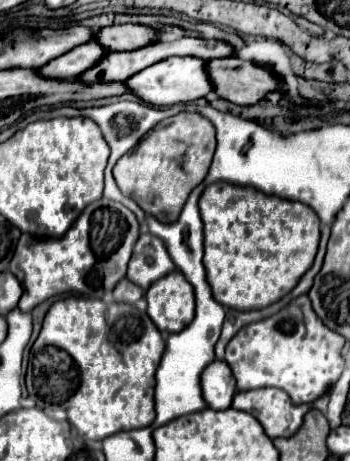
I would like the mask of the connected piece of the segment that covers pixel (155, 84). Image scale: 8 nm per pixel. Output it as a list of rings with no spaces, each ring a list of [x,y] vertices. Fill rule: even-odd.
[[[172,56],[172,58],[160,60],[152,66],[144,68],[142,72],[130,76],[130,80],[126,80],[126,88],[128,88],[128,92],[136,94],[142,102],[152,104],[152,106],[172,106],[178,102],[192,102],[192,100],[204,98],[212,90],[212,84],[206,76],[204,64],[206,62],[200,58]]]

